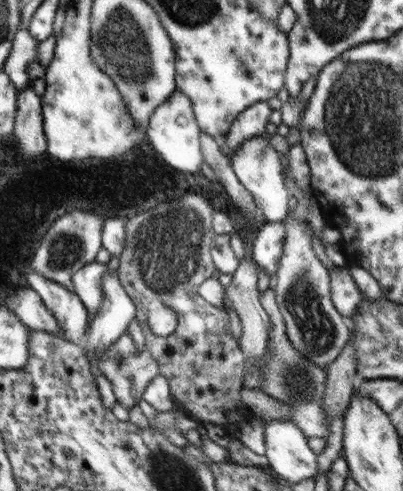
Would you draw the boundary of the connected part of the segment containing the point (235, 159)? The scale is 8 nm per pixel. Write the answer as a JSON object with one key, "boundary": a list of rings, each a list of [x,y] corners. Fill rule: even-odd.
{"boundary":[[[264,134],[244,140],[235,149],[235,153],[233,153],[231,158],[231,164],[240,183],[252,194],[256,205],[262,210],[264,219],[267,222],[276,223],[282,222],[288,215],[289,190],[281,175],[280,154],[270,145],[268,138],[269,135]]]}

